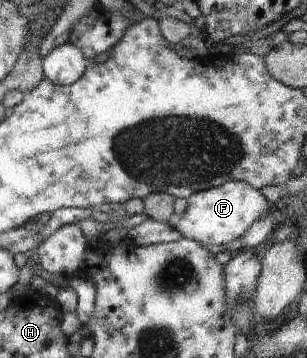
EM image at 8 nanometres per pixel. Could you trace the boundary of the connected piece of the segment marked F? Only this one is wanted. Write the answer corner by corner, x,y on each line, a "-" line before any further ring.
231,180
216,188
209,188
187,198
188,206
184,213
175,216
175,229
183,237
206,244
227,244
245,236
257,221
265,216
269,202
259,188
244,181

